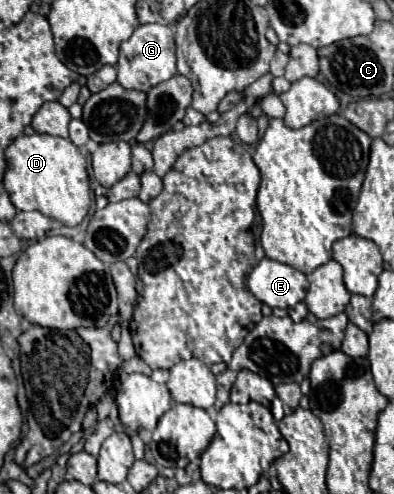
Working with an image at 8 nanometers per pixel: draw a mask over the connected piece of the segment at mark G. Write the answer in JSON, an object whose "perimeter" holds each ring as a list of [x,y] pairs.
{"perimeter":[[[139,25],[133,35],[125,43],[121,43],[117,61],[117,83],[121,87],[149,91],[153,85],[171,79],[175,73],[175,39],[169,25]]]}

